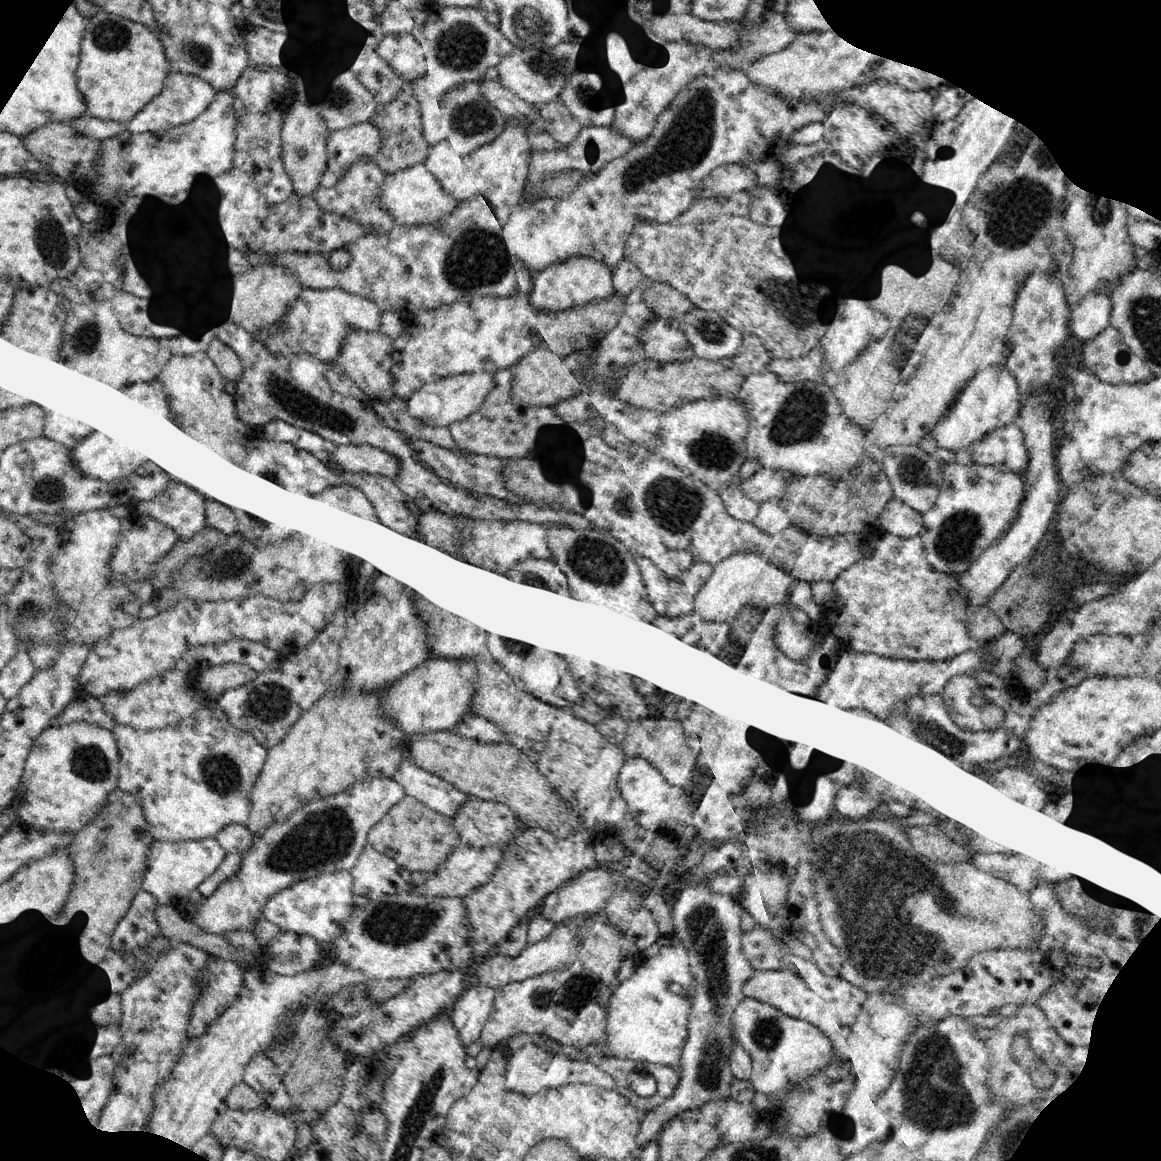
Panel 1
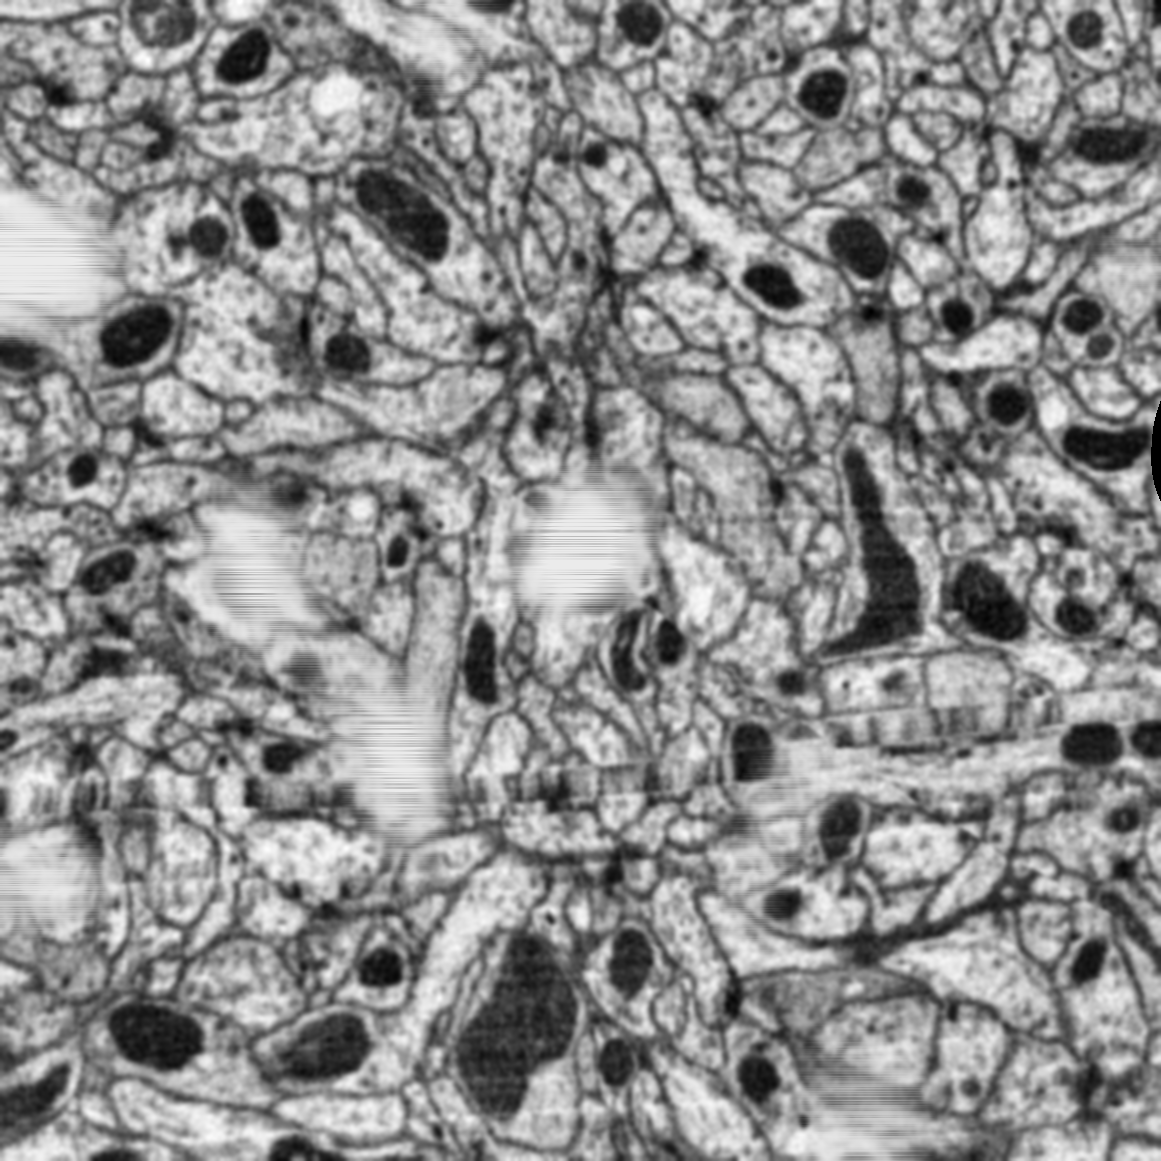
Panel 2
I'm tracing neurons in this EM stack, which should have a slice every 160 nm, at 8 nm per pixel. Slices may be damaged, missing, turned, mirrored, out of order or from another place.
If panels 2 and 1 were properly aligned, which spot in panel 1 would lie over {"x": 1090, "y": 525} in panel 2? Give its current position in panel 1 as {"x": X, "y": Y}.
{"x": 818, "y": 85}

